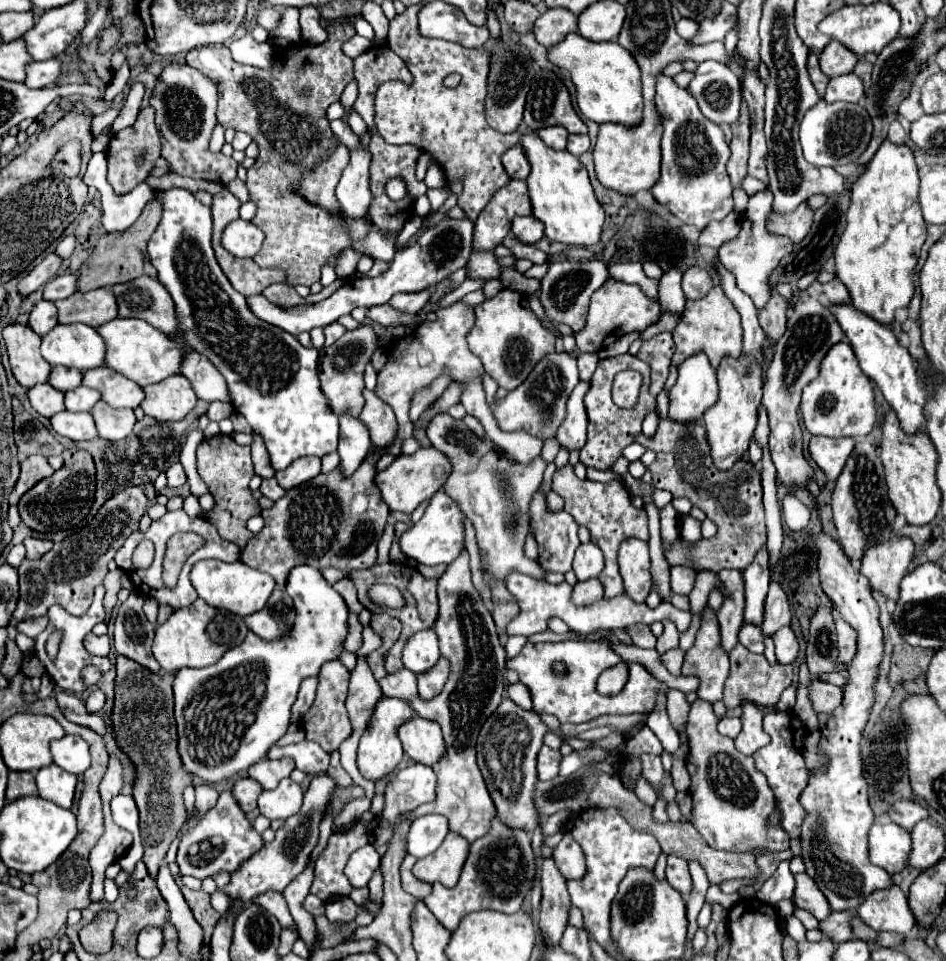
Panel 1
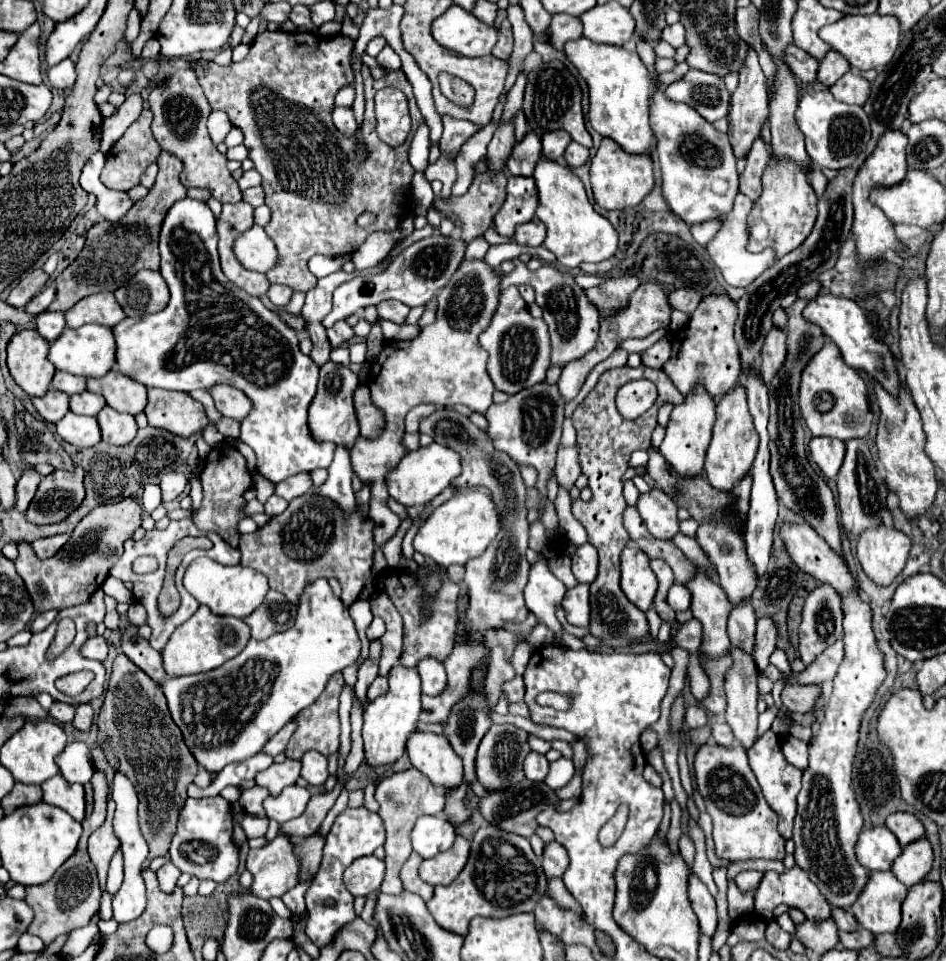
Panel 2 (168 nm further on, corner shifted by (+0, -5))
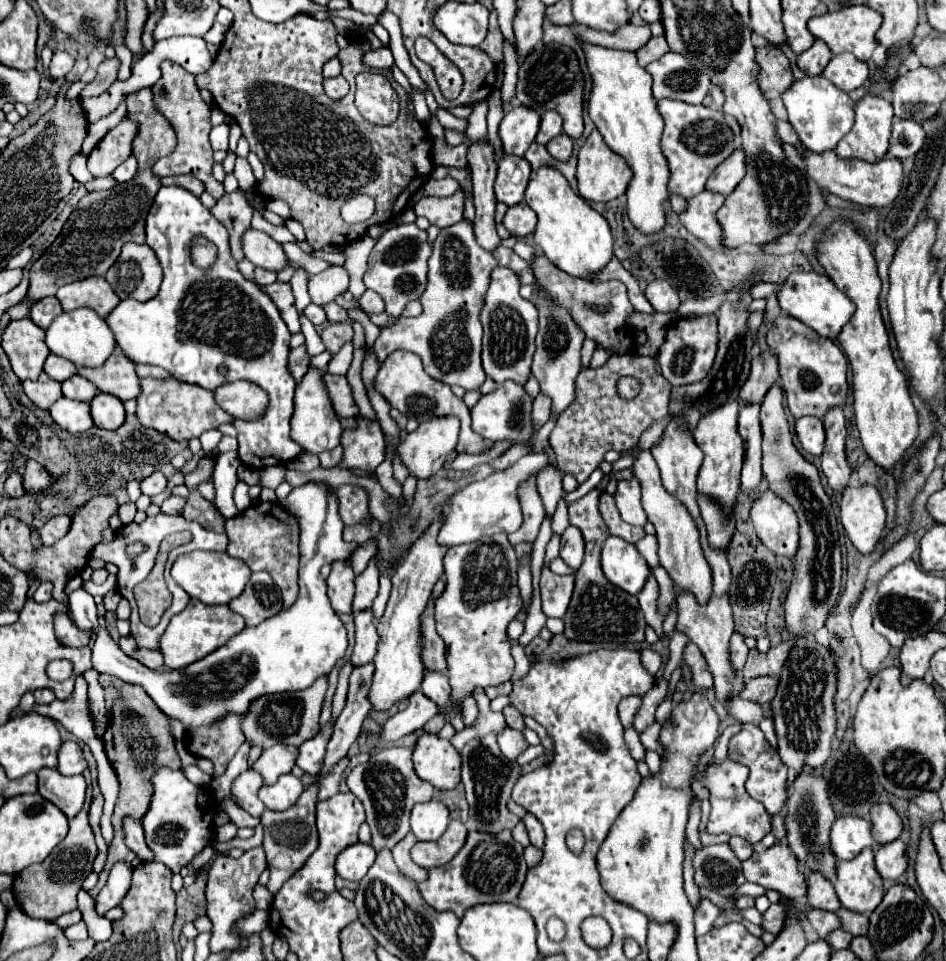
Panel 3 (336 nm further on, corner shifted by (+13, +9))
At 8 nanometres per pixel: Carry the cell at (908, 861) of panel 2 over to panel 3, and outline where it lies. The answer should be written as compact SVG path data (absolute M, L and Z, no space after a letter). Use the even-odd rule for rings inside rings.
M901 839L891 841L889 845L881 845L875 853L875 869L883 879L899 879L907 869L905 843Z

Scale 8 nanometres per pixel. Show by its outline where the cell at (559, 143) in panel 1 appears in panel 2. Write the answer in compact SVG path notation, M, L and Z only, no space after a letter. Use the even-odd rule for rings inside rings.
M550 131L550 133L544 133L542 135L542 153L546 159L552 159L552 161L558 161L562 159L568 143L570 143L570 135L566 131Z

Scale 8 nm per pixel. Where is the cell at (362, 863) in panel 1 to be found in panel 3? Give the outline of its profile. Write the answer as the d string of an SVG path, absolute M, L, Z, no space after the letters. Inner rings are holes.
M357 841L355 845L343 849L337 855L337 863L335 869L343 879L349 881L361 881L365 877L365 873L369 871L369 867L375 861L375 849L367 843Z

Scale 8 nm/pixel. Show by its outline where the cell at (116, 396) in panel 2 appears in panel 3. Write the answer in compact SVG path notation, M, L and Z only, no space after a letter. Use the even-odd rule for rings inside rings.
M115 351L103 367L81 369L79 375L89 379L99 391L111 393L121 401L135 399L141 393L133 361L129 361L129 357L125 357L121 351Z

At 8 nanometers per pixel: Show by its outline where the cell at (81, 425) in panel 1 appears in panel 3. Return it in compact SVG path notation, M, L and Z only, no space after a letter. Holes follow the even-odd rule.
M61 397L51 405L49 411L51 411L53 421L69 433L83 433L93 427L93 421L89 415L89 405L83 401L73 401L73 399Z

